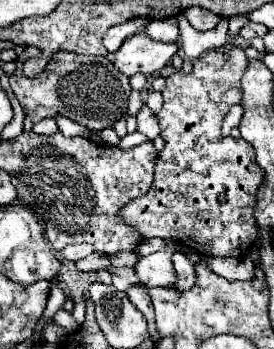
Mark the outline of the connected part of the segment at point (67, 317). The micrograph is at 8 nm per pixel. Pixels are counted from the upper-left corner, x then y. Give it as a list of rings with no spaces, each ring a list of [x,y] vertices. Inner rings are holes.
[[[58,310],[58,312],[54,314],[54,322],[56,322],[56,324],[64,324],[64,326],[68,326],[68,332],[78,330],[78,324],[74,322],[72,314],[66,312],[66,310]]]

